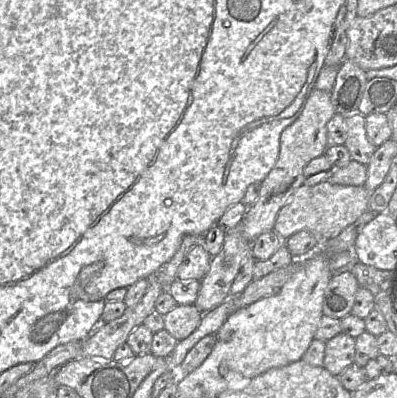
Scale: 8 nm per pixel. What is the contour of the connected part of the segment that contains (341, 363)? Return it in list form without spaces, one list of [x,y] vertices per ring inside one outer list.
[[[339,333],[326,342],[323,367],[334,376],[339,376],[347,367],[354,364],[355,338]]]

